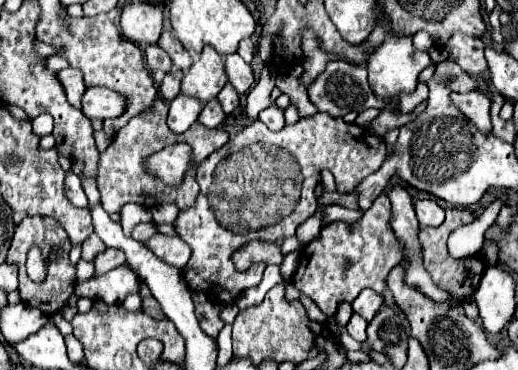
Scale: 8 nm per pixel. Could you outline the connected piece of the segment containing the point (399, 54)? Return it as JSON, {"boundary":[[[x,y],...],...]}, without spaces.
{"boundary":[[[387,37],[385,43],[381,47],[377,47],[369,61],[367,61],[367,69],[369,69],[369,85],[375,93],[377,99],[391,99],[391,109],[395,113],[399,113],[399,93],[413,93],[417,87],[417,77],[419,73],[433,65],[433,59],[429,57],[429,53],[421,53],[417,49],[413,49],[411,39],[401,39],[401,37]]]}

